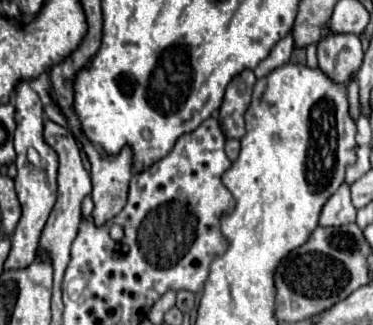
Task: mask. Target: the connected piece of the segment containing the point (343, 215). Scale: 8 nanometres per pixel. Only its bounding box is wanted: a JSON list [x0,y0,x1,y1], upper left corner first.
[319,183,357,225]

